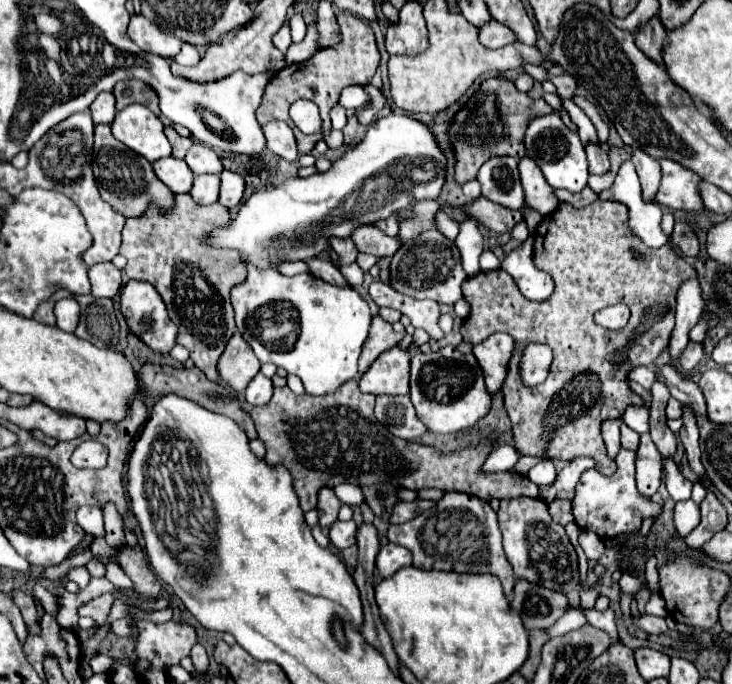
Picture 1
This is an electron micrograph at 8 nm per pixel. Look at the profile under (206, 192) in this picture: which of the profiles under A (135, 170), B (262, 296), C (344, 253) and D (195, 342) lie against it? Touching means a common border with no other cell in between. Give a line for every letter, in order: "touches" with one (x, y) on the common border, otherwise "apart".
A: apart
B: apart
C: apart
D: touches (200, 203)

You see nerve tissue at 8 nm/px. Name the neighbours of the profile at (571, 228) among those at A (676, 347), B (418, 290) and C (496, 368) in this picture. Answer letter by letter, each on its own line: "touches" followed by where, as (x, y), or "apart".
A: touches (675, 307)
B: touches (461, 286)
C: touches (511, 352)

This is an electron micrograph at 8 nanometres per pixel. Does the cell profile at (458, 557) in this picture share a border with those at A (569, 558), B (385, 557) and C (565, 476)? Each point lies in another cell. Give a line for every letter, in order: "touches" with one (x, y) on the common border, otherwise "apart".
A: touches (503, 546)
B: touches (403, 546)
C: apart

